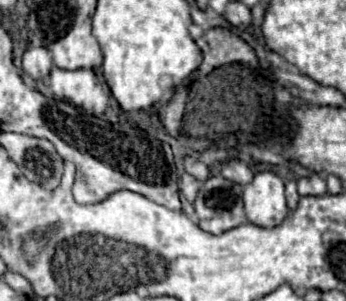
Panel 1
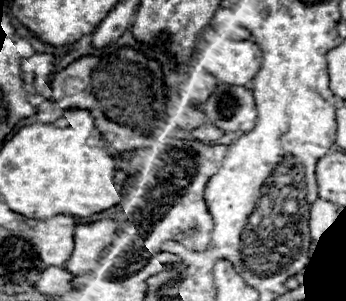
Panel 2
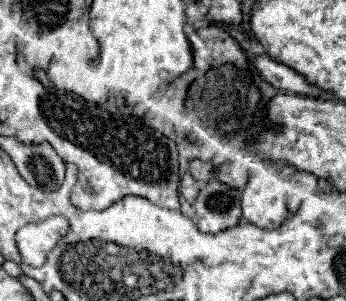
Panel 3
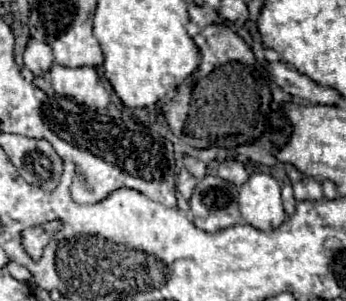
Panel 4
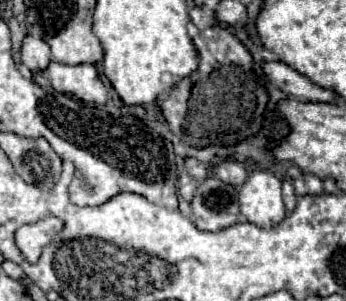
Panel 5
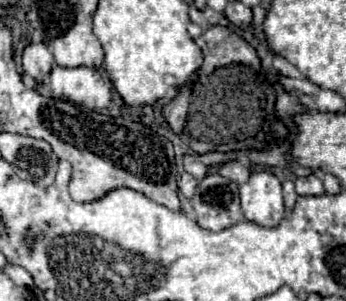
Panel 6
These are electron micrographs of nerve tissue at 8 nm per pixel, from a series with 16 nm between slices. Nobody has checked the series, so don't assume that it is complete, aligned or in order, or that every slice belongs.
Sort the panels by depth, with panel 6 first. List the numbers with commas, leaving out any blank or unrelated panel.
6, 1, 4, 5, 2, 3

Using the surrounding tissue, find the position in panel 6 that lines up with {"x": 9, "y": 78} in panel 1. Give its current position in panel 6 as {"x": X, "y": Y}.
{"x": 8, "y": 76}

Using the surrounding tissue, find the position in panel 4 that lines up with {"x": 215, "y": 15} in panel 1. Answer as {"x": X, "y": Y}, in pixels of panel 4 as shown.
{"x": 212, "y": 11}

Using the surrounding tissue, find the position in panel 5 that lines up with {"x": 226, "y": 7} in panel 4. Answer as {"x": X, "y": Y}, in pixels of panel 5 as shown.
{"x": 226, "y": 10}

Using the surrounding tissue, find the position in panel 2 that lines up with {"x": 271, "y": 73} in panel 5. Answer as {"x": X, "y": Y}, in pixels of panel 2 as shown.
{"x": 106, "y": 37}

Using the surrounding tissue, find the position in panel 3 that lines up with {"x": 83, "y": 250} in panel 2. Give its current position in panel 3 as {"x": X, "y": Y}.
{"x": 74, "y": 74}

